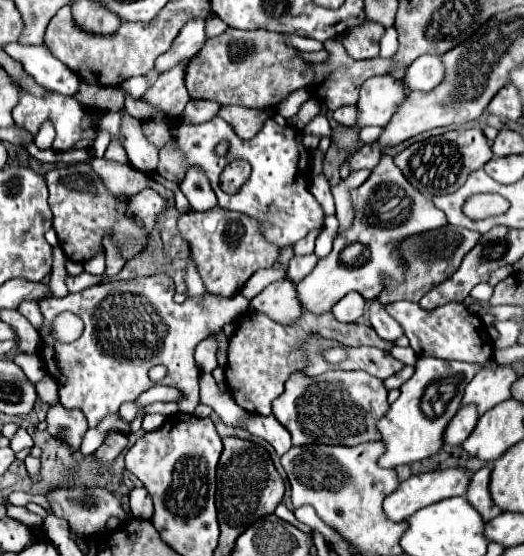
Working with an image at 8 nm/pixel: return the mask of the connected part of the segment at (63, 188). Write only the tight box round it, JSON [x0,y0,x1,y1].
[45,162,149,264]

